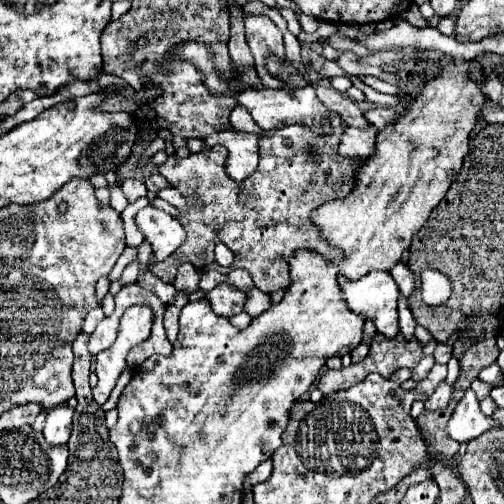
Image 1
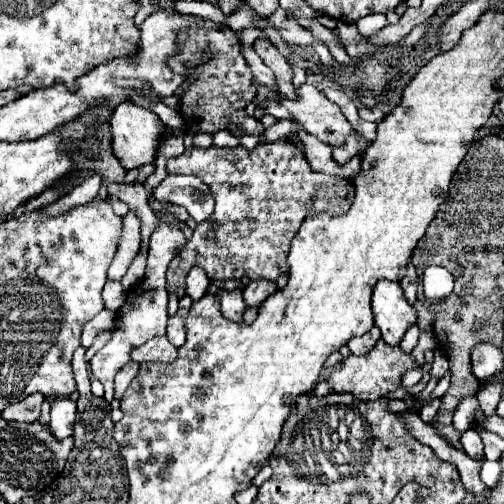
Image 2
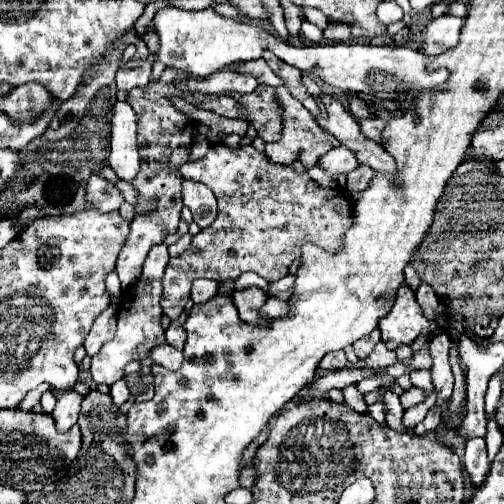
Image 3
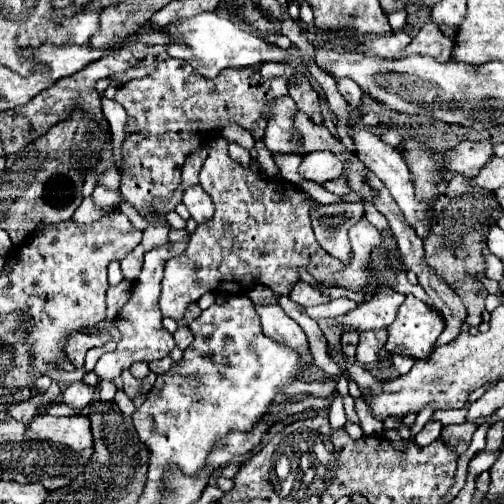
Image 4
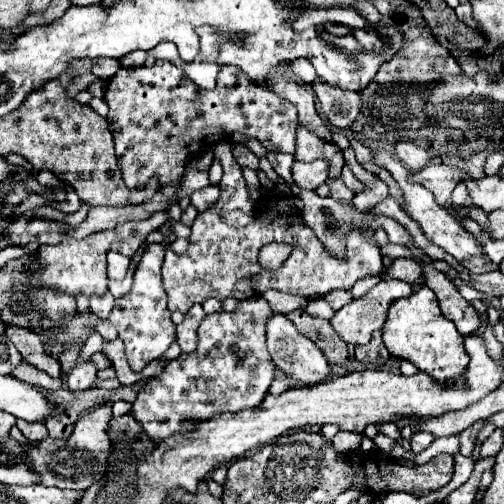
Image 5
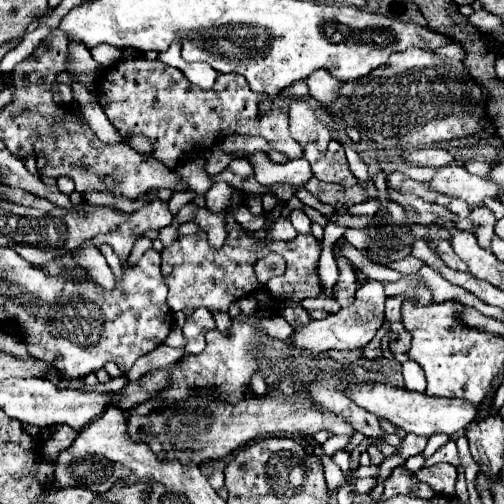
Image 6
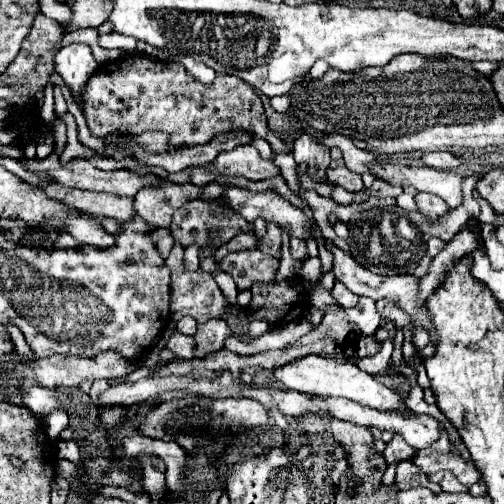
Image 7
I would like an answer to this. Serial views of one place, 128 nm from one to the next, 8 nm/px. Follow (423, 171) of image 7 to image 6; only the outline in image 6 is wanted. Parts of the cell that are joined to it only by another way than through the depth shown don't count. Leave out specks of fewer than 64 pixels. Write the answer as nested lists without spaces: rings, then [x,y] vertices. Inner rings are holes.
[[[444,166],[438,168],[436,176],[428,182],[432,190],[440,194],[448,194],[452,198],[466,200],[472,208],[482,206],[486,198],[498,200],[502,194],[500,184],[470,174],[464,166]]]

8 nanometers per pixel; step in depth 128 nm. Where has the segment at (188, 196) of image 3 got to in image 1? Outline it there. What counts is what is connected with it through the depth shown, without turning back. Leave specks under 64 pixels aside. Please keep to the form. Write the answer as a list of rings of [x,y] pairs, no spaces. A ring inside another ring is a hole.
[[[154,172],[154,174],[150,174],[146,180],[144,180],[144,184],[146,184],[146,188],[148,188],[148,192],[158,192],[160,188],[166,188],[166,186],[170,186],[168,184],[168,180],[164,180],[164,176],[160,176],[160,172]]]

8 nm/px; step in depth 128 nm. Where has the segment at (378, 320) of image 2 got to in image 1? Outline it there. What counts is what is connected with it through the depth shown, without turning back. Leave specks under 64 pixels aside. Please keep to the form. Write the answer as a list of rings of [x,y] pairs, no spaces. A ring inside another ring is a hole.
[[[370,272],[360,280],[338,276],[342,298],[354,314],[374,322],[380,334],[394,338],[398,334],[396,300],[400,290],[388,272]]]

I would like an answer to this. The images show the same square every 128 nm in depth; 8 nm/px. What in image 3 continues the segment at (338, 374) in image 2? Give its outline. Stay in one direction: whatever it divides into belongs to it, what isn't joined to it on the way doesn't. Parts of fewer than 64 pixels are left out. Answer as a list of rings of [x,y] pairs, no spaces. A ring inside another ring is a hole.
[[[378,342],[372,350],[372,354],[364,360],[364,370],[372,370],[372,372],[382,372],[386,370],[388,366],[396,364],[398,358],[396,358],[396,352],[394,350],[388,350],[382,342]],[[356,384],[346,386],[346,388],[342,390],[342,394],[344,394],[344,400],[346,400],[346,402],[356,410],[356,412],[366,412],[368,404],[364,402],[364,394],[358,390]]]

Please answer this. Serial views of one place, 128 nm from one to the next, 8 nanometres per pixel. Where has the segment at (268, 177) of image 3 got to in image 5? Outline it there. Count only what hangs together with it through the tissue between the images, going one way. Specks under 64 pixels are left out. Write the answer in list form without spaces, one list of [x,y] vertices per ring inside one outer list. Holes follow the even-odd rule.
[[[220,142],[212,146],[212,154],[220,160],[224,174],[218,184],[220,198],[206,212],[198,214],[192,224],[190,246],[186,254],[166,252],[166,260],[162,264],[162,282],[168,294],[168,310],[186,314],[188,308],[196,302],[204,302],[206,298],[254,298],[264,290],[274,288],[286,294],[296,296],[312,296],[326,294],[332,290],[352,290],[352,286],[370,276],[378,276],[382,272],[382,256],[372,238],[368,238],[362,230],[354,230],[346,236],[346,262],[336,260],[332,254],[324,250],[318,238],[314,238],[312,228],[308,228],[298,214],[290,206],[288,198],[262,198],[252,200],[246,180],[240,172],[236,158],[232,156],[232,144]],[[268,242],[286,242],[292,246],[290,256],[278,270],[266,270],[258,262],[258,252]]]

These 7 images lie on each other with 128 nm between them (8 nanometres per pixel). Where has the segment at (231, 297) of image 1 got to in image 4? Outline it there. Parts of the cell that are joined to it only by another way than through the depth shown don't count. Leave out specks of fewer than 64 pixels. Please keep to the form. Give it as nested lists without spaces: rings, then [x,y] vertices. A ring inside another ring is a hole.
[[[254,304],[254,308],[262,320],[262,330],[266,336],[286,342],[288,346],[298,350],[302,354],[302,364],[312,362],[304,330],[290,316],[286,316],[278,304]]]

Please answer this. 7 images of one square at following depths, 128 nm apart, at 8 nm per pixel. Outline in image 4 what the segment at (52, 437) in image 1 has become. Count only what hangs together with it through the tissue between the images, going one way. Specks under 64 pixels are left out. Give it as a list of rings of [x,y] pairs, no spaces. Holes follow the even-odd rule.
[[[74,382],[66,388],[66,392],[62,394],[64,404],[68,404],[76,414],[80,414],[82,408],[86,408],[92,400],[94,400],[94,388],[86,386],[84,382]]]

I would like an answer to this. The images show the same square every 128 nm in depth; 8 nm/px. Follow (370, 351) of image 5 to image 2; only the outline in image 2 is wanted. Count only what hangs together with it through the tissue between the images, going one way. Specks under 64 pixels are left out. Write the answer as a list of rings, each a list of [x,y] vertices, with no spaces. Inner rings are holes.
[[[374,326],[374,328],[370,328],[364,336],[352,338],[352,340],[348,342],[348,348],[350,348],[350,352],[352,352],[354,356],[362,356],[362,354],[368,354],[370,348],[372,348],[378,340],[380,340],[380,330],[378,330],[378,326]]]

